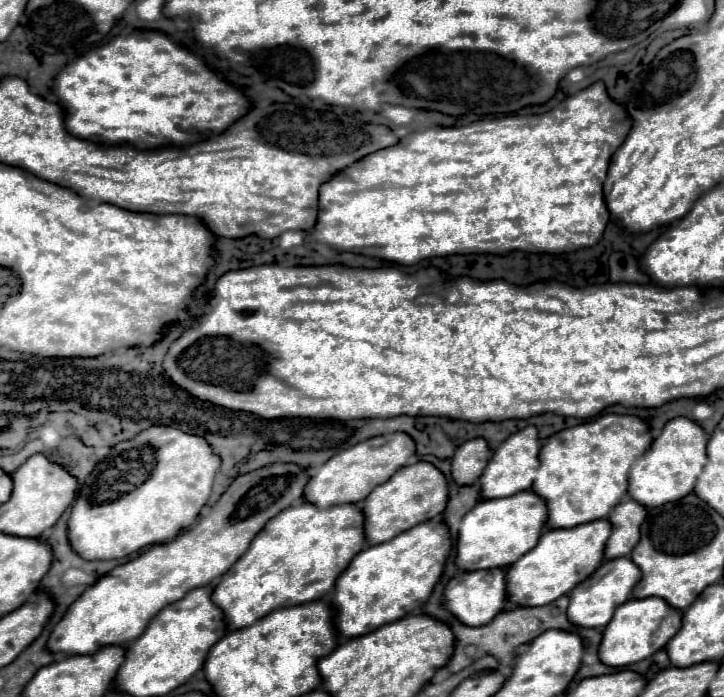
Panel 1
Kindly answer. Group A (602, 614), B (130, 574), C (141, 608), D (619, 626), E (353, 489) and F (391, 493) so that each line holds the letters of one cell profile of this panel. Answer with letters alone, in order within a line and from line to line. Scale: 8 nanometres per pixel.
A
B C
D
E
F

